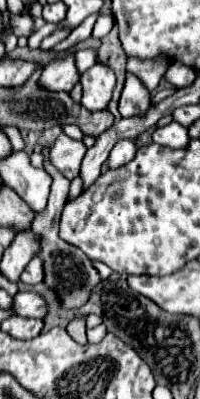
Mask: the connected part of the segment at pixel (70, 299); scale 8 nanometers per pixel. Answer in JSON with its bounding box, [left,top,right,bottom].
[31,145,99,307]

